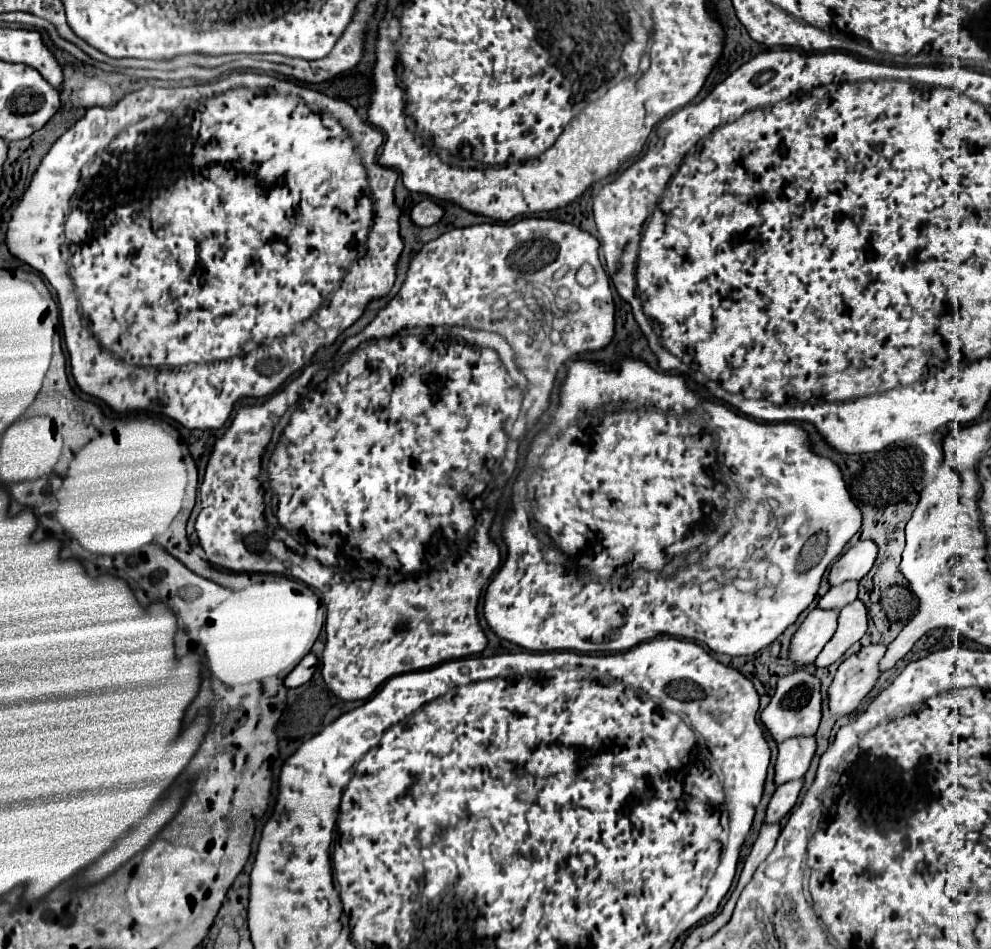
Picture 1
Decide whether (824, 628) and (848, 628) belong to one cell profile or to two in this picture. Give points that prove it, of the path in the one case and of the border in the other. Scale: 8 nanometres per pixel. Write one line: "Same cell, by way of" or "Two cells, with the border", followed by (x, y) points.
Two cells, with the border (814, 663), (821, 650), (825, 647), (825, 644), (833, 638), (833, 634), (837, 631), (838, 613)

